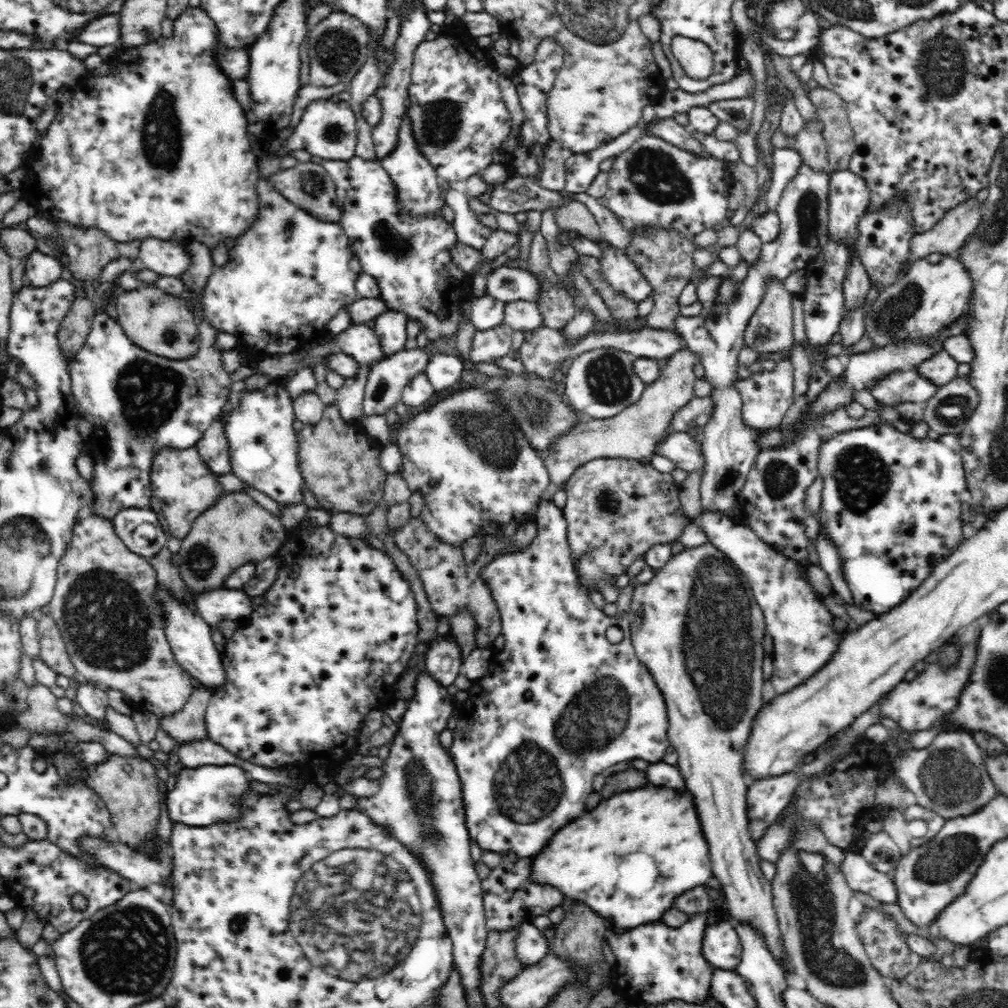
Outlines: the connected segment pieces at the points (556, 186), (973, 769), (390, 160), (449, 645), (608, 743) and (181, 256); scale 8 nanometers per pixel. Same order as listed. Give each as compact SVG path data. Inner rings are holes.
M552 138L544 144L544 170L539 178L539 184L552 192L563 192L566 182L566 167L562 147Z
M942 730L926 751L913 749L905 757L898 755L891 763L896 776L912 792L917 804L945 819L976 813L999 795L985 765L984 749L966 731Z
M407 112L402 114L402 124L400 124L399 140L396 142L396 148L382 158L380 164L389 174L393 184L395 184L395 201L400 204L399 209L409 216L436 216L440 214L444 199L440 195L438 186L439 179L435 168L430 164L430 161L419 151L412 135L413 128Z
M450 633L443 638L430 641L424 657L428 675L442 686L454 684L464 660L460 646Z
M550 499L540 500L534 520L537 524L537 535L526 548L517 553L500 554L480 570L484 583L490 586L490 593L492 593L502 617L501 634L505 638L505 645L498 657L491 659L487 673L482 678L472 682L468 690L468 702L458 716L457 725L452 730L453 743L448 748L448 754L452 755L452 764L456 765L456 771L460 774L459 778L462 782L465 824L469 831L471 843L482 848L483 851L496 852L500 855L508 855L509 853L516 855L518 853L518 857L522 858L536 858L540 854L540 850L544 850L544 846L548 844L552 834L556 834L556 830L570 824L572 820L576 820L582 814L584 802L592 792L592 782L594 782L596 774L600 774L604 768L614 766L614 764L624 762L624 760L642 758L649 763L660 762L663 760L664 752L670 746L667 706L650 671L640 662L635 653L627 612L618 613L609 618L602 609L594 606L588 590L580 585L578 575L574 571L570 545L568 545L566 538L568 525L564 521L564 513L554 501ZM610 626L618 626L623 630L623 639L616 644L610 643L606 638L606 630Z
M152 236L140 240L139 258L146 269L161 276L178 277L190 264L190 255L179 243Z

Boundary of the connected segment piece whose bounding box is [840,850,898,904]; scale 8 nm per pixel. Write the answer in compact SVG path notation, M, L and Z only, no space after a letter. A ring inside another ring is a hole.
M846 850L845 860L840 862L840 869L842 869L849 888L854 892L869 894L882 903L898 903L897 886L891 874L872 868L860 852Z

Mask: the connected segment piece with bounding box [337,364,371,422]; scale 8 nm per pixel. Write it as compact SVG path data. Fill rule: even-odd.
M362 364L358 374L354 378L344 379L344 385L337 390L339 392L337 406L340 408L342 419L346 422L362 417L365 386L370 370L371 366Z

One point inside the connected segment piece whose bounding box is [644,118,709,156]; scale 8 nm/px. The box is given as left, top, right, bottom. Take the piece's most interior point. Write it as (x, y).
(670, 131)

